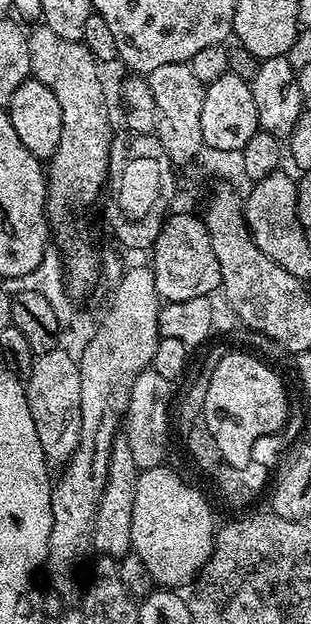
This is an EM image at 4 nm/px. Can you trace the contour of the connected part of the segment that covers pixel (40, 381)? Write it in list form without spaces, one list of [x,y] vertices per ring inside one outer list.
[[[58,346],[47,354],[36,357],[29,379],[24,381],[27,406],[31,406],[31,418],[35,418],[35,434],[39,434],[39,446],[43,446],[46,461],[53,466],[64,466],[79,446],[81,411],[79,410],[80,363],[64,347]]]

